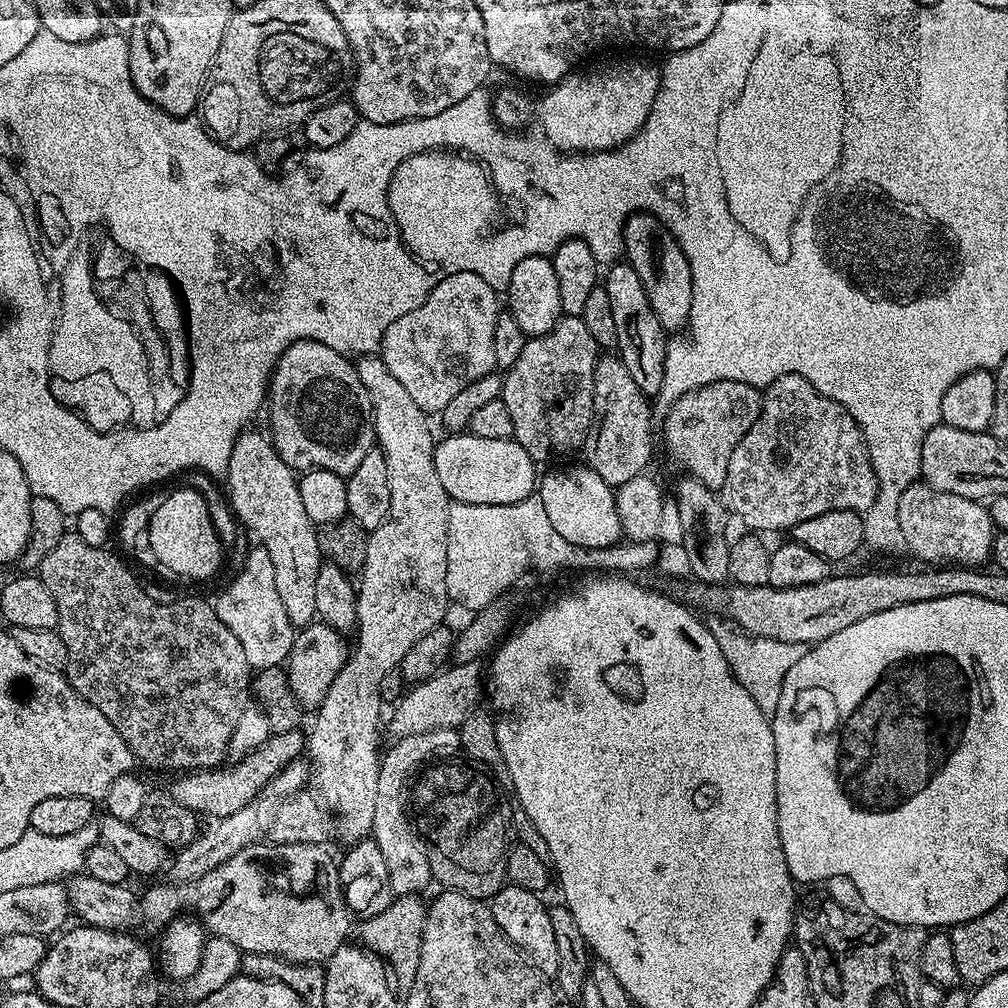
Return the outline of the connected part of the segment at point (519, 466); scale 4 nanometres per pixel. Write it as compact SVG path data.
M448 434L437 443L434 466L442 478L442 490L457 504L513 504L533 495L538 488L537 461L522 450L515 438L478 438L471 434Z

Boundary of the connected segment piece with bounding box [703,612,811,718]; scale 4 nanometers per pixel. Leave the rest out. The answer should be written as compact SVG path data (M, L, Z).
M707 613L703 619L704 625L718 642L727 666L735 676L735 680L742 685L764 716L771 717L777 712L778 698L782 694L782 685L791 666L807 654L811 645L798 642L781 642L778 639L762 638L761 636L749 636L740 632L740 627L733 619L724 615Z

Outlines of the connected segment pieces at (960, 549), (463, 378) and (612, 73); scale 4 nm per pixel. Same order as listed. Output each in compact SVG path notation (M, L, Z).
M923 482L911 484L900 492L898 498L898 526L902 526L902 538L905 549L913 552L928 566L980 566L992 554L992 537L994 525L991 511L981 501L962 498L958 494L950 494L946 490L934 490L934 486Z
M448 272L433 283L430 294L418 310L410 310L410 314L402 314L386 330L380 339L378 355L383 360L386 370L402 382L402 387L410 393L410 398L418 402L418 406L426 414L443 413L444 407L450 403L470 382L478 382L486 374L496 368L494 362L494 322L502 314L502 304L496 301L497 289L491 288L478 272Z
M620 64L597 72L573 71L540 100L543 135L565 154L618 148L646 122L660 89L660 72L648 64Z

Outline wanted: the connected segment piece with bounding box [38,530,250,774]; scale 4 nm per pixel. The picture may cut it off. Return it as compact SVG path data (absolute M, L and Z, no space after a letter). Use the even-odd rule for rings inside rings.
M74 530L65 531L62 542L42 558L38 569L40 581L54 594L54 602L58 602L58 631L62 642L66 642L66 654L68 661L64 672L68 678L68 684L82 699L90 702L106 718L110 718L110 726L122 734L126 746L132 751L133 757L140 760L148 768L157 768L160 772L172 772L171 774L187 774L201 768L215 768L225 763L228 756L228 747L234 734L234 728L238 726L238 718L242 718L242 710L250 707L250 669L246 662L246 653L242 650L242 642L230 634L226 622L218 618L215 607L204 600L176 600L173 604L163 604L155 600L142 585L136 581L136 576L115 556L108 552L107 547L89 546L82 542L82 538Z

